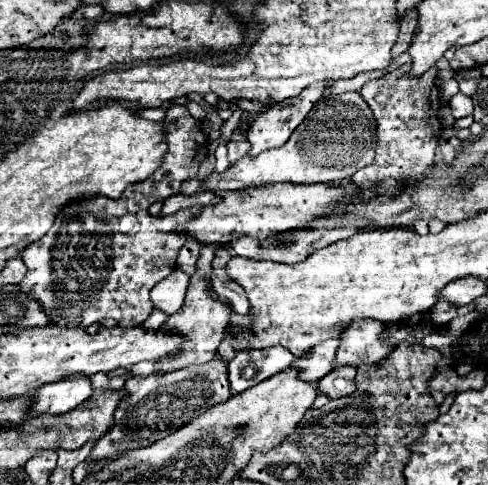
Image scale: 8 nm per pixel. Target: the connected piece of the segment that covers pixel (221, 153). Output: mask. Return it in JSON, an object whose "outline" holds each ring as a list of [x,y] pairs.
{"outline":[[[222,141],[216,147],[216,171],[224,173],[228,169],[228,159],[226,159],[226,141]]]}

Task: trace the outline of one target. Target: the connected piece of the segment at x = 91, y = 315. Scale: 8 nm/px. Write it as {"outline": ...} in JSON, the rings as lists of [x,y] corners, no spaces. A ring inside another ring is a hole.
{"outline":[[[152,181],[130,185],[118,201],[108,197],[82,199],[66,207],[56,227],[22,253],[28,267],[20,289],[34,297],[46,311],[50,325],[80,327],[100,319],[114,319],[120,327],[138,327],[152,313],[152,287],[176,267],[176,257],[186,237],[174,233],[174,225],[186,225],[200,207],[182,209],[170,217],[152,217],[148,207],[180,193],[180,181]],[[94,219],[94,221],[90,221]],[[68,221],[82,221],[84,227],[68,231]],[[90,223],[94,223],[90,227]],[[104,225],[104,227],[96,227]]]}

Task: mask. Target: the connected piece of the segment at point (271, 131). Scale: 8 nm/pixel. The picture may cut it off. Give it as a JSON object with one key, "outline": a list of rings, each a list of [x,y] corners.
{"outline":[[[326,83],[312,85],[298,97],[292,97],[282,105],[272,105],[266,113],[260,113],[248,127],[248,141],[252,145],[250,155],[260,155],[270,147],[282,147],[314,103],[324,95],[326,87]]]}

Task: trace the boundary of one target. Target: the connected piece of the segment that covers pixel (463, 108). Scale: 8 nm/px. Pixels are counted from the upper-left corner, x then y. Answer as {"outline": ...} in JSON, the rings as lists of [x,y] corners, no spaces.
{"outline":[[[458,93],[458,95],[454,95],[450,99],[450,109],[452,109],[454,119],[462,119],[466,115],[472,115],[472,99],[462,95],[462,93]]]}

